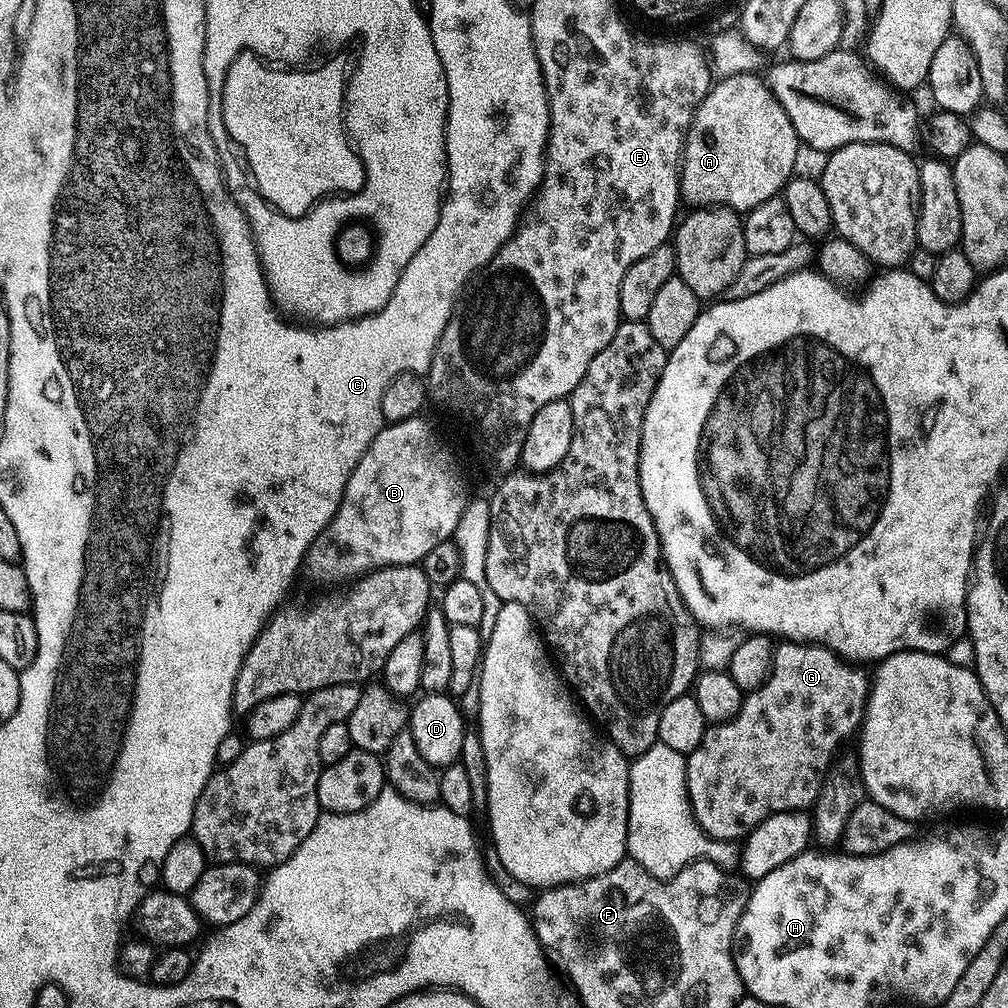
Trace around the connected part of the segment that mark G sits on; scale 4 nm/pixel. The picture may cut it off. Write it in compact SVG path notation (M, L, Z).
M780 642L775 645L772 669L764 684L745 695L733 720L705 727L702 742L698 742L695 750L687 753L688 802L706 835L713 840L736 842L747 837L766 818L780 812L808 810L815 805L829 779L828 767L840 743L852 735L853 739L861 731L864 722L870 676L860 668L863 667L818 644Z

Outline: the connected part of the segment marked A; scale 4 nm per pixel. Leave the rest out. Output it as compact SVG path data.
M741 74L717 79L696 108L684 138L680 173L680 190L683 199L687 203L689 200L689 205L723 206L747 214L762 202L773 199L797 171L796 155L802 149L802 141L786 110L782 110L776 100L776 95L769 90L763 79L758 80L756 77L754 74Z

